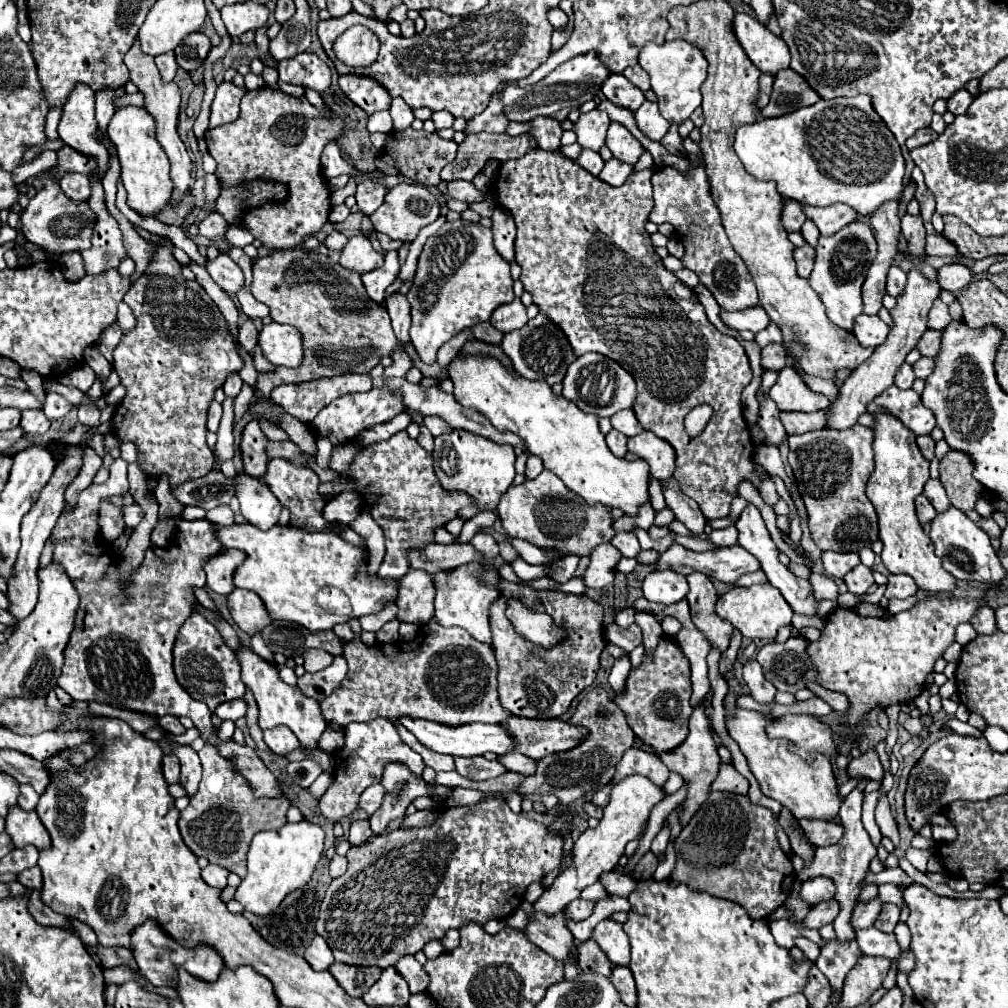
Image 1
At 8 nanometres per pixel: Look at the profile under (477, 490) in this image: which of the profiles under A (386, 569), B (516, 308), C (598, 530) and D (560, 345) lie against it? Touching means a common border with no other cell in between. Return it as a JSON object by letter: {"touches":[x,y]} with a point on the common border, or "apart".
{"A":{"touches":[442,484]},"B":"apart","C":{"touches":[500,498]},"D":"apart"}

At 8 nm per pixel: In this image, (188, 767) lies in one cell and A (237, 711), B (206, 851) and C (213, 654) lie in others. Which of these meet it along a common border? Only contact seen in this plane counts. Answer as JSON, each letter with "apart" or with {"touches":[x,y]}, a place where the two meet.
{"A":"apart","B":{"touches":[200,774]},"C":"apart"}

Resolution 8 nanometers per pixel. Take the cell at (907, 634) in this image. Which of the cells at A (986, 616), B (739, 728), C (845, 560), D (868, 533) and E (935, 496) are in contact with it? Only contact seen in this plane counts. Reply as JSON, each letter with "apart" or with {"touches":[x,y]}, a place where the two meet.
{"A":{"touches":[977,611]},"B":"apart","C":"apart","D":"apart","E":"apart"}

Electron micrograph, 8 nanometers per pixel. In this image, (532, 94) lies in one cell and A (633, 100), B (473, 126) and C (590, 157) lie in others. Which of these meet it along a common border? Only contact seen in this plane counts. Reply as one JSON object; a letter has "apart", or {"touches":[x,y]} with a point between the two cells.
{"A":{"touches":[604,80]},"B":{"touches":[502,108]},"C":"apart"}

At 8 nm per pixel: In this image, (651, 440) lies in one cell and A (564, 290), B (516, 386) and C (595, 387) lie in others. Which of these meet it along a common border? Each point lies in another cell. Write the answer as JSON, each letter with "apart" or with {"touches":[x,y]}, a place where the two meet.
{"A":{"touches":[669,444]},"B":{"touches":[646,463]},"C":"apart"}

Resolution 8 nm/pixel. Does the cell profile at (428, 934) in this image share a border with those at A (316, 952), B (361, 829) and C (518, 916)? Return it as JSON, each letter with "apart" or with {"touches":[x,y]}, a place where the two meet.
{"A":{"touches":[328,945]},"B":{"touches":[364,842]},"C":{"touches":[512,912]}}

